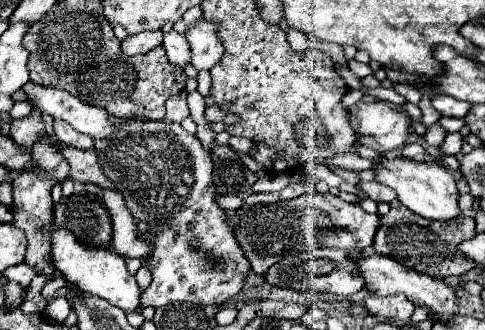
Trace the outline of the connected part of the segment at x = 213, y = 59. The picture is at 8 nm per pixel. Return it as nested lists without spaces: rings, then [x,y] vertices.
[[[200,18],[200,22],[186,32],[186,40],[192,50],[192,66],[200,70],[214,68],[224,54],[224,48],[220,40],[216,40],[216,30],[212,28],[212,22]]]

